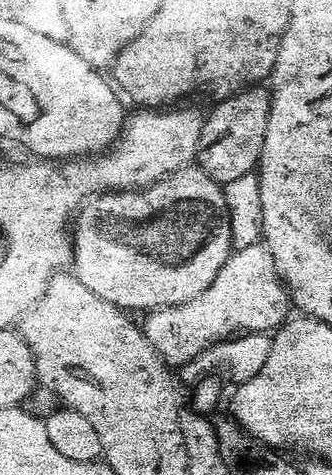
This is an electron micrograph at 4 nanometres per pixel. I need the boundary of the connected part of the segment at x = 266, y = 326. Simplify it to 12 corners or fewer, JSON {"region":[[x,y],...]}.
{"region":[[262,245],[235,250],[197,300],[152,310],[172,368],[240,335],[274,335],[293,303]]}

